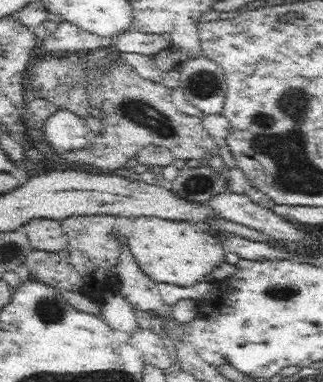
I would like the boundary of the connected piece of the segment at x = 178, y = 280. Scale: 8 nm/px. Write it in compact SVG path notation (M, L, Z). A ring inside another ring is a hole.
M137 217L128 237L128 245L137 264L147 276L158 283L166 282L184 287L201 284L203 276L225 262L221 242L208 232L201 232L187 220L171 221L159 217Z

